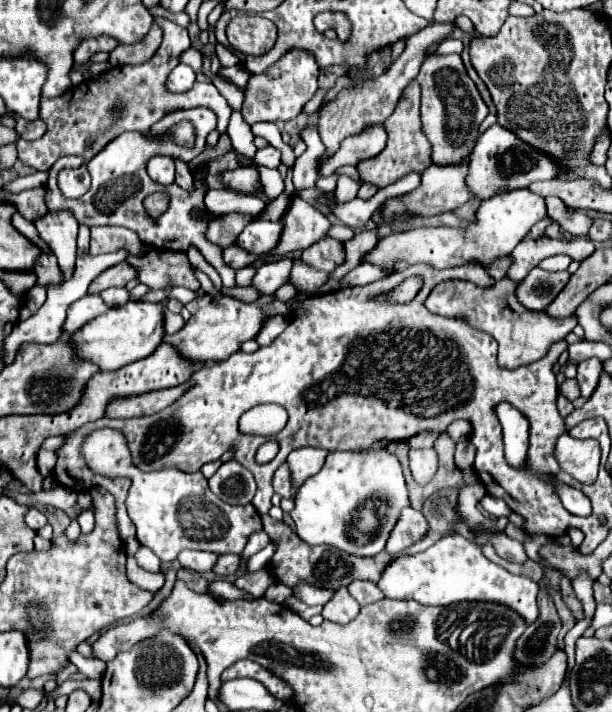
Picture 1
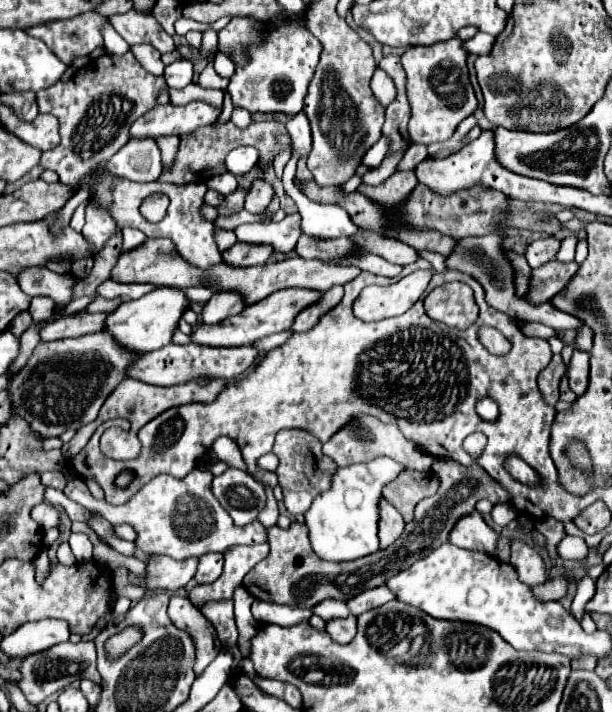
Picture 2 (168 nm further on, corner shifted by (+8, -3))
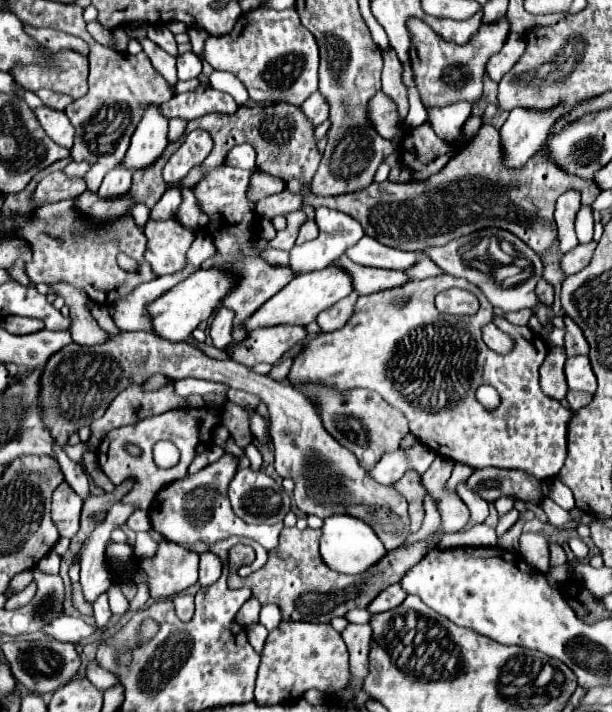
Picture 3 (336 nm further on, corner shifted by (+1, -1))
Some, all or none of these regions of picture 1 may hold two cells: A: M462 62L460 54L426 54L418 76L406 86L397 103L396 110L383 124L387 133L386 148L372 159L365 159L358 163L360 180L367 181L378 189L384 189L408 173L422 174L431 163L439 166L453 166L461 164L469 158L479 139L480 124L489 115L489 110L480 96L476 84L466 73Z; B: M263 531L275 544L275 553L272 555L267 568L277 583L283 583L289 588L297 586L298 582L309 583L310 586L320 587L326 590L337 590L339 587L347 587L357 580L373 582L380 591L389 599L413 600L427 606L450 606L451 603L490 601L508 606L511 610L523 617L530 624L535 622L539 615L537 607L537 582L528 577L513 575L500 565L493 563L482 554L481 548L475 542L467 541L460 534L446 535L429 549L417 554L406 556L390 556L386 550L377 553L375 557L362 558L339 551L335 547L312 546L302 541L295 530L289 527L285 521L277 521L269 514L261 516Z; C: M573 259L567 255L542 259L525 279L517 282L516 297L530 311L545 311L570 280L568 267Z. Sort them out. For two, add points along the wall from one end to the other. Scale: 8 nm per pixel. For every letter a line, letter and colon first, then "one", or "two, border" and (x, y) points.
A: two, border (414, 80), (420, 88), (420, 129), (429, 142), (430, 159), (432, 162)
B: two, border (394, 557), (384, 566), (375, 584)
C: two, border (537, 268), (550, 271), (567, 270)

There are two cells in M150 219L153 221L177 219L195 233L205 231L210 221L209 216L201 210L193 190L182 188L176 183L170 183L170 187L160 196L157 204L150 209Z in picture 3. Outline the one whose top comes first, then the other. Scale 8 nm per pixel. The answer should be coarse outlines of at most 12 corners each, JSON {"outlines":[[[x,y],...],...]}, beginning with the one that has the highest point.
{"outlines":[[[176,183],[183,203],[177,220],[195,233],[205,231],[209,216],[201,210],[193,190]],[[168,187],[150,209],[153,221],[177,219],[182,190]]]}

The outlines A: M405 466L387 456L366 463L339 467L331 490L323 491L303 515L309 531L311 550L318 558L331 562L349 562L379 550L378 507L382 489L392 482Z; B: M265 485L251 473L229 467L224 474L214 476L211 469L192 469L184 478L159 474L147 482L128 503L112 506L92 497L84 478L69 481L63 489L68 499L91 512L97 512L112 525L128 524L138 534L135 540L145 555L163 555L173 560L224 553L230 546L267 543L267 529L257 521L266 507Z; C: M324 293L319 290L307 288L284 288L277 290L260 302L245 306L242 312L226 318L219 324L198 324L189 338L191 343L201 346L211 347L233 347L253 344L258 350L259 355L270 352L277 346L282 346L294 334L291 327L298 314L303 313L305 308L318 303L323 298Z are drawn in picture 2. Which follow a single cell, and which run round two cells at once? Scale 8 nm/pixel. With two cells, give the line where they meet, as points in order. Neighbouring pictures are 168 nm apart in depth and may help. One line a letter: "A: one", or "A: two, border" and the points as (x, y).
A: one
B: two, border (215, 476), (210, 483), (211, 492), (233, 522), (243, 526), (256, 521)
C: two, border (290, 330), (287, 329), (265, 335), (252, 343)

